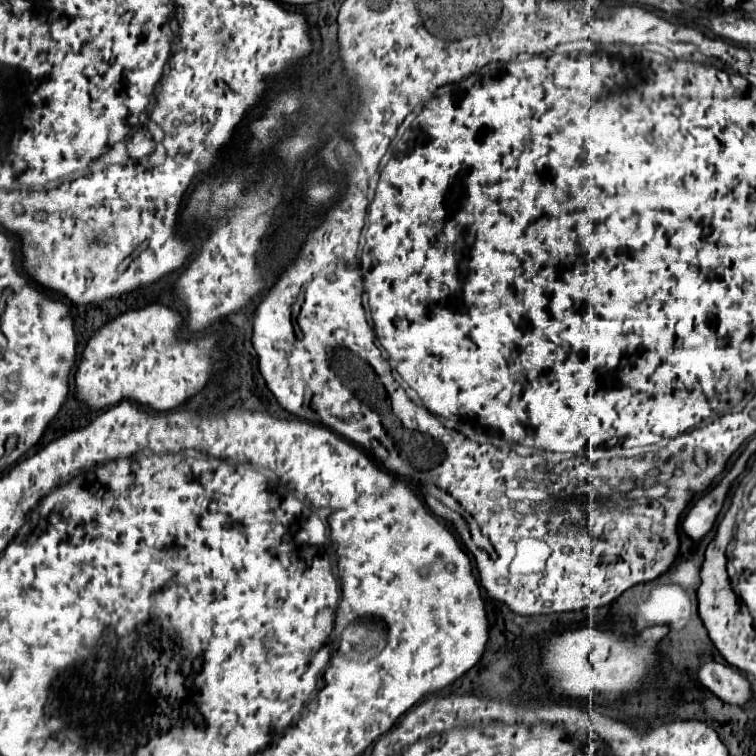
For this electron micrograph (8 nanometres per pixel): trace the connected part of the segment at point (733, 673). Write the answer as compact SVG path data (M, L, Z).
M703 663L699 669L699 681L729 705L745 705L751 697L751 683L743 673L721 663Z

